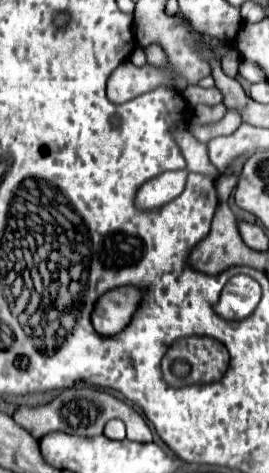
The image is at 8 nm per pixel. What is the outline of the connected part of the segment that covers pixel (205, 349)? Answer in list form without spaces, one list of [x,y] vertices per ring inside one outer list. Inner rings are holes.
[[[206,336],[180,338],[168,348],[168,352],[162,358],[162,378],[174,388],[182,388],[186,384],[216,382],[224,376],[228,368],[228,360],[230,356],[226,348],[214,338],[206,338]],[[178,358],[192,364],[192,372],[186,378],[178,378],[170,372],[172,362]]]

